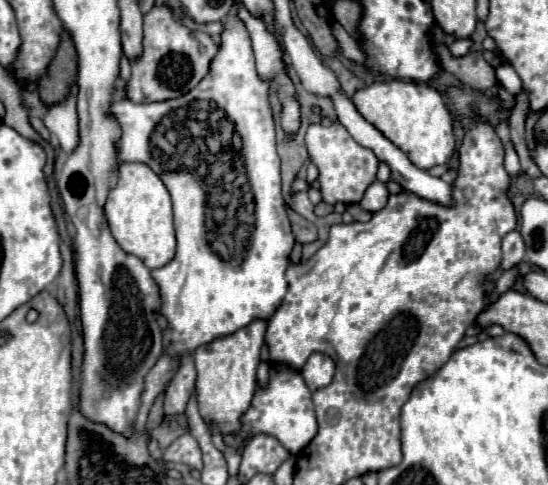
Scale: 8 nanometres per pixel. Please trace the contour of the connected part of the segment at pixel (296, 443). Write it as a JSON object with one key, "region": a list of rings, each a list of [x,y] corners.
{"region":[[[270,364],[268,386],[264,386],[264,390],[260,390],[260,386],[256,388],[250,408],[240,416],[240,430],[234,434],[224,434],[224,444],[242,452],[246,440],[254,438],[256,434],[270,434],[286,450],[298,454],[317,432],[318,423],[314,416],[312,392],[308,390],[302,374],[284,364]]]}

